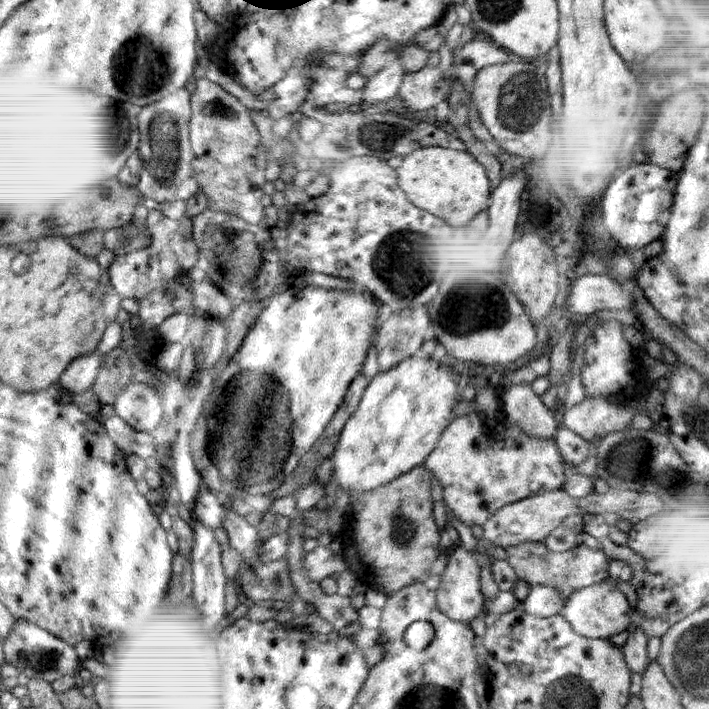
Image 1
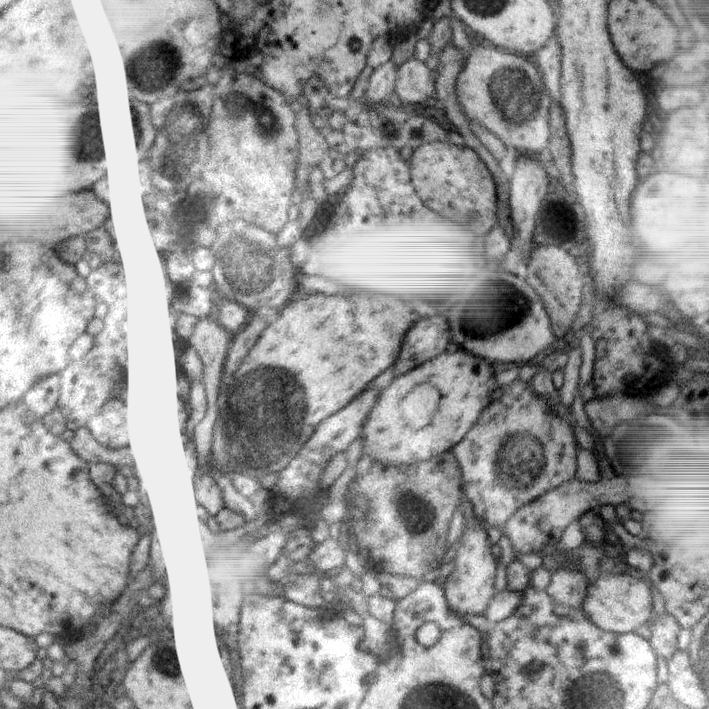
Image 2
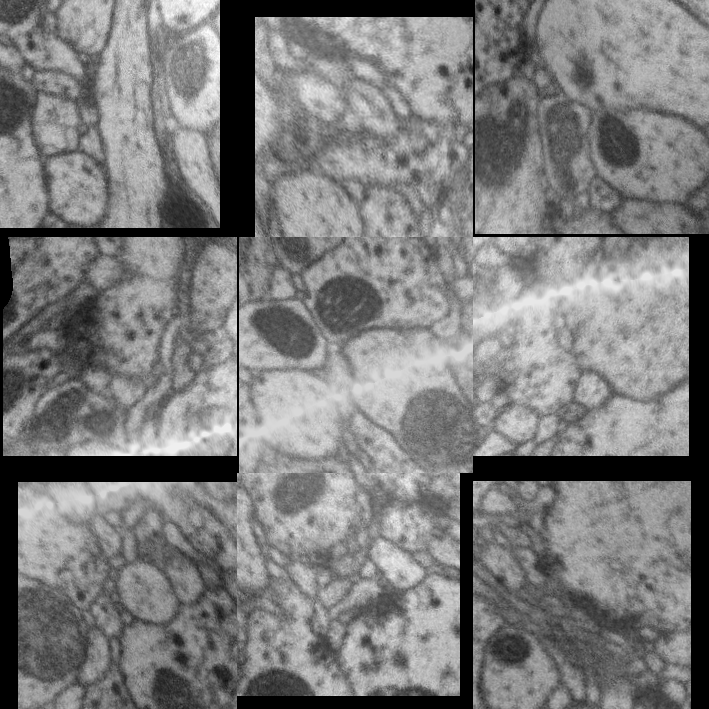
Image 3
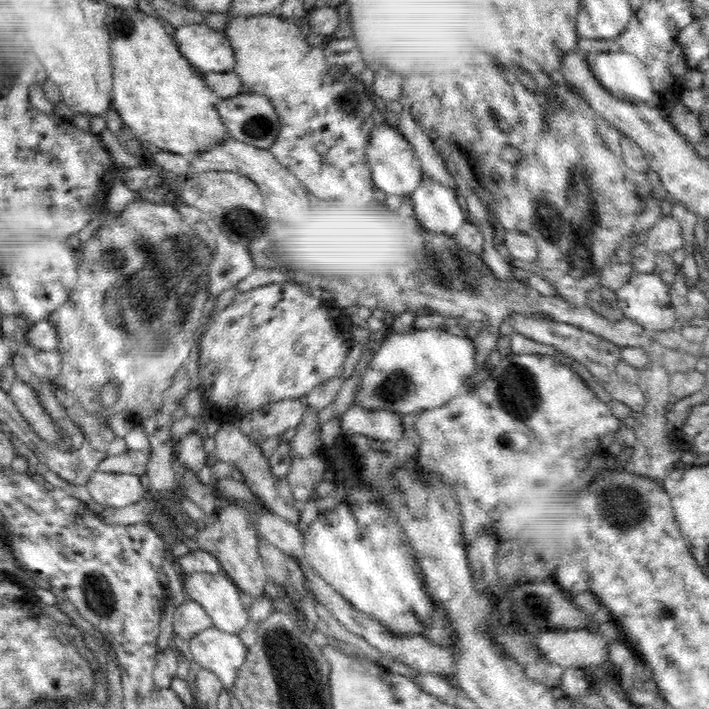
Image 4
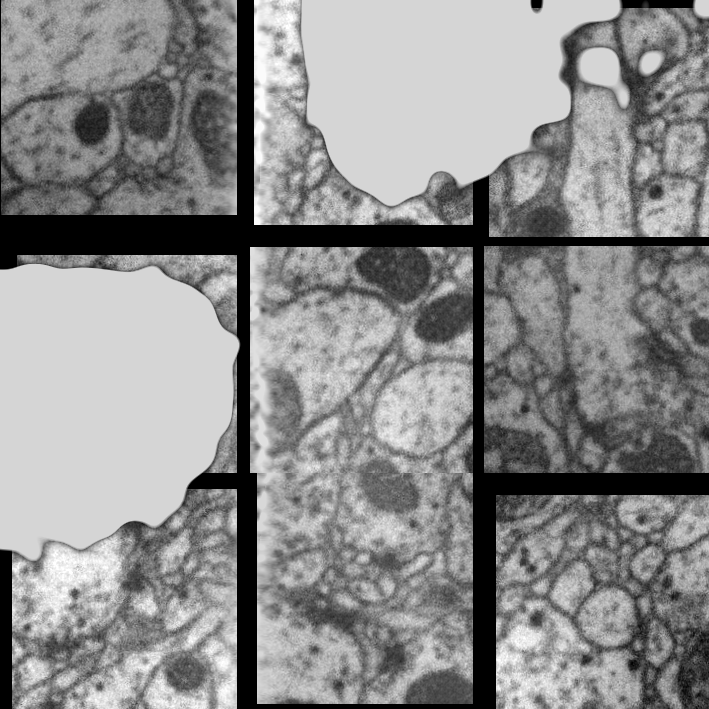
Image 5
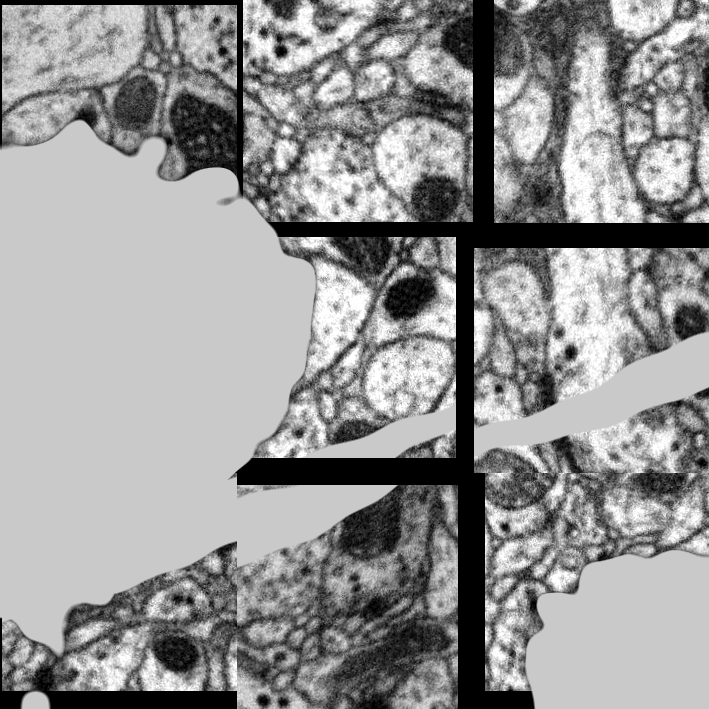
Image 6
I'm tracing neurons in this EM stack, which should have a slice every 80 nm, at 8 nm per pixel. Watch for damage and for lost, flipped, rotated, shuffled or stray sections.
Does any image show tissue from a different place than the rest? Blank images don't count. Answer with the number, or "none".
4

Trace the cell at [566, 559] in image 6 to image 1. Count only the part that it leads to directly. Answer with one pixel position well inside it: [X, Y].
[546, 601]

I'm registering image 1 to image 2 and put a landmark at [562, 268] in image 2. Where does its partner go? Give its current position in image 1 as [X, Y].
[535, 260]

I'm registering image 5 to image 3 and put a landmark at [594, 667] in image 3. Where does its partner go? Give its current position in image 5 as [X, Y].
[116, 692]

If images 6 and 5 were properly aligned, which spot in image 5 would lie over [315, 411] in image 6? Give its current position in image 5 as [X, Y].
[328, 441]

